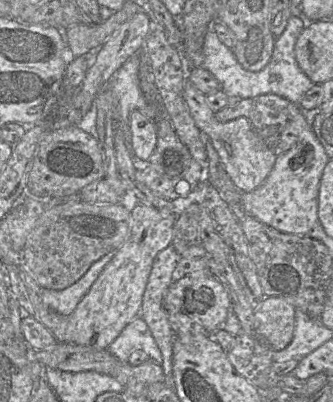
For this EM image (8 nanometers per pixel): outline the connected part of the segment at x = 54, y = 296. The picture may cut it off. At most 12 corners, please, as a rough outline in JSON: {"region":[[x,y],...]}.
{"region":[[115,252],[91,265],[74,284],[43,289],[53,311],[70,316]]}

